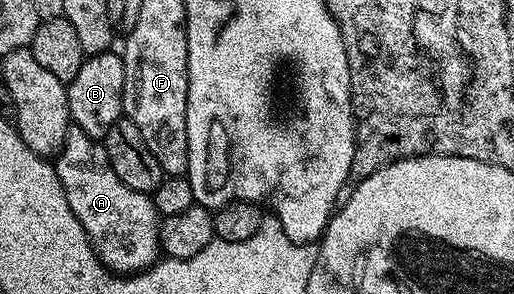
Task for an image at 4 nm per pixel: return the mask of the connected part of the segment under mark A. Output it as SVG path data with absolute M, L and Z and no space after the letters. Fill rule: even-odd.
M69 126L58 148L54 166L74 217L78 217L97 257L108 270L135 273L157 262L161 250L158 212L152 204L152 196L118 181L108 166L108 154L97 140L89 137L81 127Z

